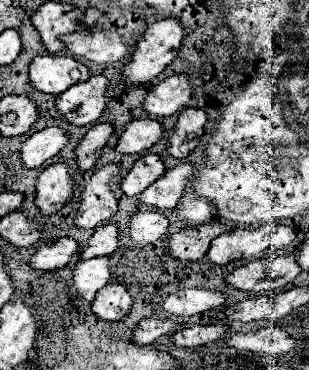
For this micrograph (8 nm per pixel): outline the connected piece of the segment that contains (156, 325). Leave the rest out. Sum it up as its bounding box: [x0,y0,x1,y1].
[132,318,186,346]

